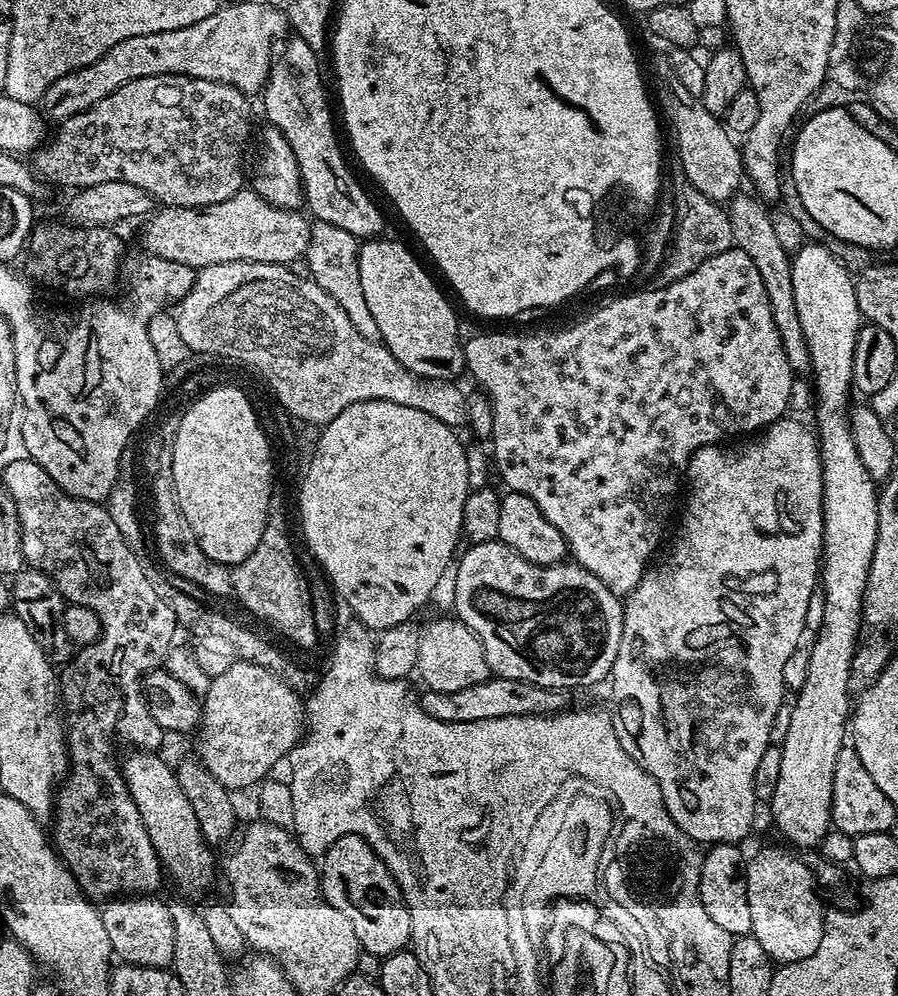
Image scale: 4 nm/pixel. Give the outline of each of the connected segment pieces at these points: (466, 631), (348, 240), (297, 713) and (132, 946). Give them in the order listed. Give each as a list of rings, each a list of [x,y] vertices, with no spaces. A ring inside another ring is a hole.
[[[451,619],[432,620],[419,633],[414,672],[424,679],[423,687],[429,692],[466,690],[466,686],[474,686],[490,676],[480,639],[460,619]]]
[[[316,220],[312,224],[306,253],[307,275],[315,284],[322,286],[322,290],[326,290],[326,294],[330,294],[338,306],[342,306],[346,318],[350,318],[354,330],[358,330],[362,338],[379,341],[378,322],[374,322],[374,314],[370,314],[370,306],[366,306],[366,297],[362,295],[362,278],[358,274],[360,245],[361,241],[354,234],[346,234],[342,226],[330,226],[330,222]]]
[[[231,661],[218,676],[211,677],[211,684],[203,693],[202,707],[200,710],[200,727],[198,735],[195,737],[198,759],[204,765],[206,770],[210,770],[210,774],[214,774],[214,778],[218,778],[218,782],[222,782],[222,786],[229,790],[237,790],[236,788],[252,788],[255,789],[269,775],[267,773],[275,766],[276,763],[283,761],[288,753],[292,751],[295,744],[299,744],[302,739],[302,729],[306,724],[306,704],[300,696],[287,684],[287,679],[272,674],[266,667],[258,666],[250,662]]]
[[[141,894],[113,898],[100,908],[100,917],[110,934],[110,946],[117,961],[147,968],[168,968],[174,958],[175,924],[168,904]]]

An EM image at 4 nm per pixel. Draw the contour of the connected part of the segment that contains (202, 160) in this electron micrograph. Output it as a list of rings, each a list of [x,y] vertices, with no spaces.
[[[169,75],[138,78],[90,106],[90,110],[59,121],[60,129],[36,149],[34,171],[49,185],[65,184],[68,190],[102,182],[130,182],[130,186],[138,186],[152,195],[157,205],[169,208],[201,208],[226,202],[226,198],[245,187],[244,151],[252,132],[248,100],[245,93],[222,82]]]

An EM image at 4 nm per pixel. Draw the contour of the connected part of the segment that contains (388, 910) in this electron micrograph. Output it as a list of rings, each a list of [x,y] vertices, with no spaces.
[[[346,834],[329,846],[319,865],[320,889],[326,902],[350,922],[363,951],[378,957],[393,956],[412,943],[410,910],[394,874],[365,840]]]

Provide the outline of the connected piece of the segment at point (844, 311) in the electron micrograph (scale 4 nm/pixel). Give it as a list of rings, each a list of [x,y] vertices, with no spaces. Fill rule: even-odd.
[[[801,243],[800,247],[795,249],[791,262],[794,306],[798,306],[798,322],[802,322],[802,334],[806,334],[806,346],[810,350],[812,363],[810,384],[814,389],[814,431],[820,446],[824,479],[824,547],[818,577],[822,585],[822,596],[824,592],[824,613],[820,616],[820,633],[809,647],[806,682],[795,693],[796,701],[792,704],[792,713],[789,714],[788,725],[784,728],[784,744],[779,745],[782,767],[770,805],[776,832],[780,831],[790,843],[797,844],[800,848],[815,849],[832,828],[834,770],[838,754],[846,746],[846,733],[850,728],[848,672],[852,668],[852,656],[861,639],[864,592],[872,574],[874,546],[878,538],[878,484],[868,473],[866,466],[862,466],[862,458],[858,458],[858,446],[854,446],[854,434],[850,434],[848,421],[848,392],[853,391],[854,346],[862,327],[854,276],[840,265],[839,258],[830,249],[823,248],[820,244]]]

